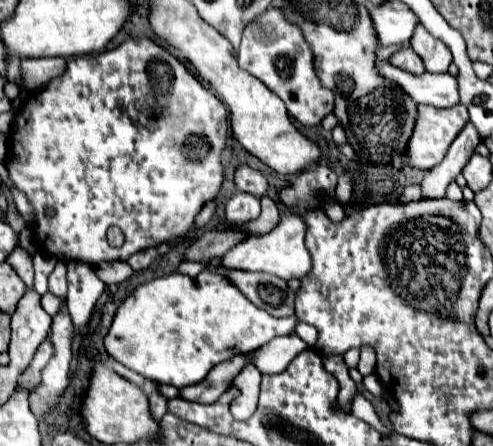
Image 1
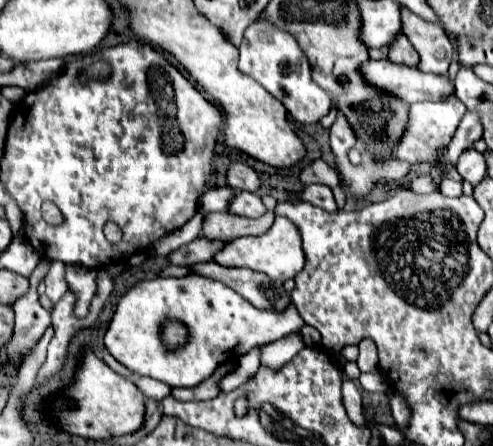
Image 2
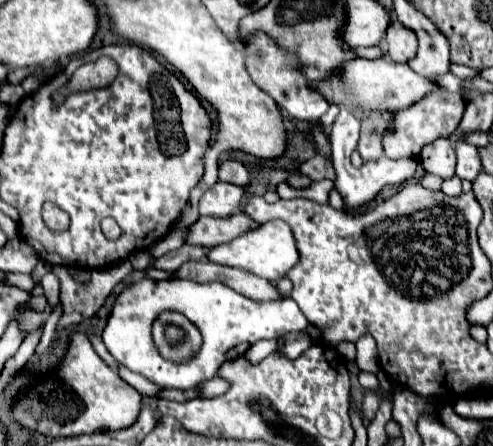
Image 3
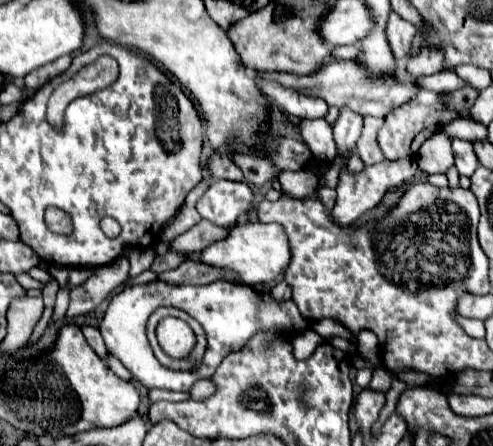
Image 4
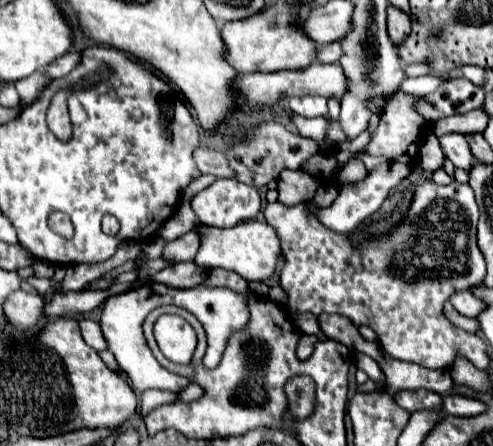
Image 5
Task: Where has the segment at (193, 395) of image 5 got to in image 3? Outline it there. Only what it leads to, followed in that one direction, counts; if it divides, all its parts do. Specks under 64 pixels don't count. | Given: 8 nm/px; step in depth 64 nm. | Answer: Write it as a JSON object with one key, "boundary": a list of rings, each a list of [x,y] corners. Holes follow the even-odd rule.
{"boundary":[[[215,376],[215,378],[206,381],[206,383],[200,384],[200,397],[201,398],[212,398],[217,395],[221,395],[227,392],[230,384],[224,379]]]}

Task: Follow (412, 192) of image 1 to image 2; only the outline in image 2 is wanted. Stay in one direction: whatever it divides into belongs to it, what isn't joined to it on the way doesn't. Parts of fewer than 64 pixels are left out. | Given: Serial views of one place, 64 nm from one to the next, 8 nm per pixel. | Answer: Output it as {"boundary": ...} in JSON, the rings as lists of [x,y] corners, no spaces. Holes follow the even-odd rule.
{"boundary":[[[420,176],[416,180],[412,180],[408,184],[408,188],[416,194],[428,194],[428,192],[436,192],[436,188],[432,188],[432,184],[428,184],[428,176]]]}

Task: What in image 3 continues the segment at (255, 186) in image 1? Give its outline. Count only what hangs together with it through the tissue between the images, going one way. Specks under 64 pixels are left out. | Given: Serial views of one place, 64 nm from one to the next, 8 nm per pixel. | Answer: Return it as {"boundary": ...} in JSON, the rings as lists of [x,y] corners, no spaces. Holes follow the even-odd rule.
{"boundary":[[[224,160],[224,162],[220,162],[218,166],[220,166],[218,178],[220,178],[222,182],[236,184],[236,186],[242,186],[242,188],[250,186],[252,174],[248,172],[248,168],[246,168],[242,162],[238,162],[238,160]]]}

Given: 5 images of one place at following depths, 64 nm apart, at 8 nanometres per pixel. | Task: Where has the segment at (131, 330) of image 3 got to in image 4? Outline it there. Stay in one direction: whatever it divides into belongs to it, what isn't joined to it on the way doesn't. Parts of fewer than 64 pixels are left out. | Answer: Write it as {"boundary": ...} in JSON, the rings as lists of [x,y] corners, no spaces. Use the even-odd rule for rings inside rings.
{"boundary":[[[154,280],[154,282],[148,282],[148,284],[134,284],[134,286],[128,286],[124,288],[120,294],[116,294],[104,314],[104,320],[100,324],[100,332],[104,336],[104,342],[106,342],[106,348],[112,356],[116,356],[132,374],[134,378],[138,378],[138,382],[144,386],[144,388],[164,388],[164,390],[180,390],[180,392],[188,392],[188,388],[192,388],[192,384],[196,380],[202,380],[202,378],[210,378],[218,364],[230,354],[230,352],[236,352],[240,348],[244,348],[244,344],[254,336],[258,334],[260,330],[278,330],[278,328],[288,328],[288,330],[304,330],[308,328],[308,320],[300,314],[298,306],[292,302],[292,300],[286,300],[286,302],[278,302],[274,300],[272,296],[268,294],[256,294],[252,292],[250,288],[234,288],[232,284],[224,284],[224,282],[212,282],[212,284],[206,284],[206,286],[190,286],[190,284],[180,284],[180,286],[174,286],[174,284],[166,284],[162,280]],[[158,306],[176,306],[184,312],[188,312],[194,320],[198,320],[208,336],[208,346],[206,346],[206,354],[202,358],[202,362],[192,368],[192,370],[170,370],[166,366],[162,366],[152,348],[150,348],[150,342],[146,338],[146,322],[150,318],[150,314],[158,308]]]}

